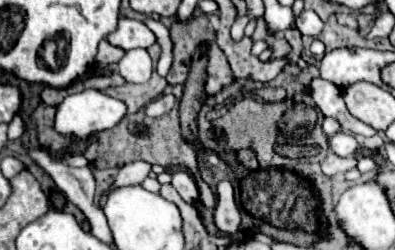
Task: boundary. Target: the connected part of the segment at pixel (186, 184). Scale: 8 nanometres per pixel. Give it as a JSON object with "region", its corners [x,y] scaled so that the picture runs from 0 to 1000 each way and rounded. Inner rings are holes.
{"region":[[[441,688],[435,696],[435,728],[430,728],[451,776],[471,800],[471,808],[496,808],[501,800],[501,744],[491,728],[491,712],[476,688]]]}

